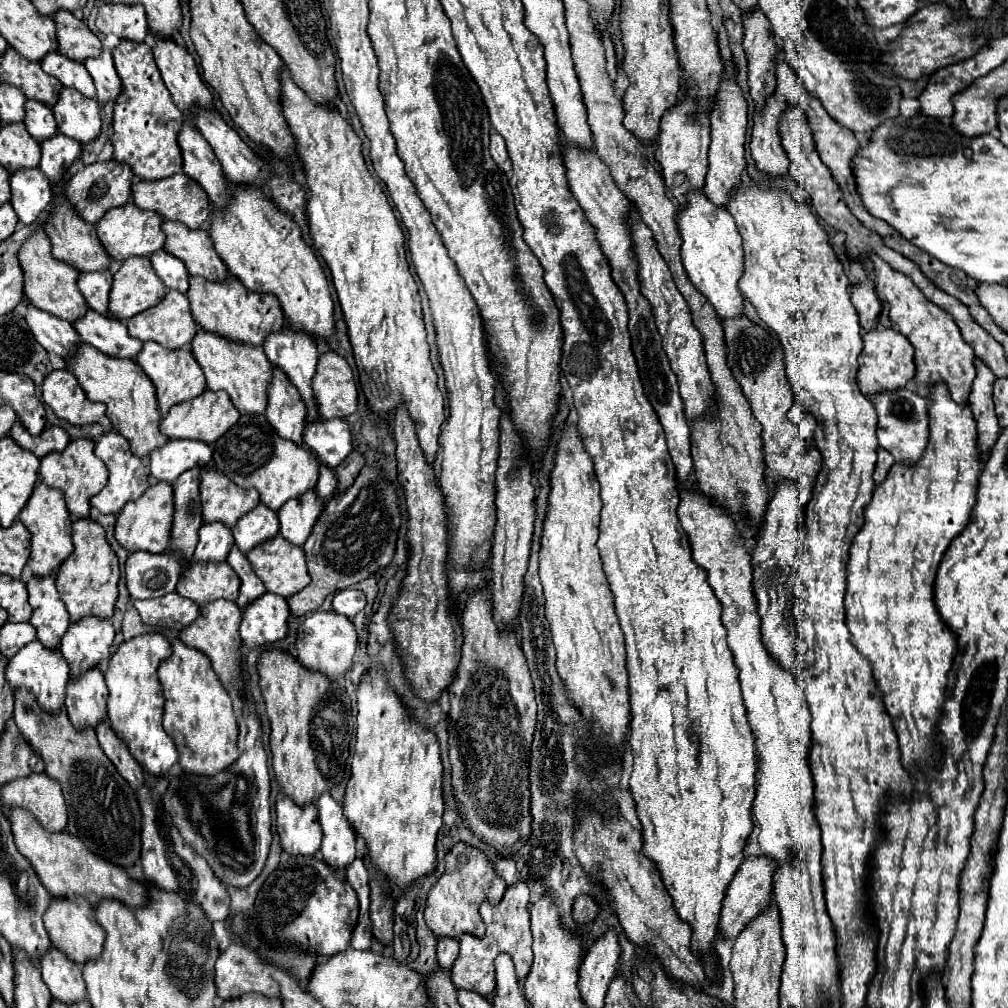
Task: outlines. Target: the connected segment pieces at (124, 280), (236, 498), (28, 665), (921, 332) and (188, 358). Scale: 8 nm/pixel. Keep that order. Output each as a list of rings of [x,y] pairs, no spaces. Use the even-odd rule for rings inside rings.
[[[128,257],[114,273],[110,291],[110,313],[116,319],[130,319],[140,311],[158,305],[168,287],[156,277],[148,257]]]
[[[204,469],[200,475],[200,497],[202,497],[202,523],[224,523],[234,527],[240,517],[260,505],[256,489],[240,489],[228,481],[216,469]]]
[[[32,641],[10,659],[10,663],[6,667],[6,681],[12,689],[30,691],[44,711],[56,713],[64,707],[66,685],[70,681],[70,669],[64,661],[64,657],[60,657],[60,651],[48,653],[48,649],[44,649],[44,645],[40,645],[40,641]]]
[[[870,253],[870,259],[874,265],[876,291],[886,297],[886,301],[890,303],[892,323],[898,327],[900,333],[904,333],[908,337],[908,341],[912,343],[912,347],[916,351],[914,353],[914,363],[916,363],[914,379],[918,383],[916,391],[922,397],[928,397],[928,385],[932,385],[934,381],[944,381],[950,389],[950,395],[956,401],[968,401],[972,381],[976,377],[974,349],[964,341],[956,321],[942,307],[928,301],[920,293],[920,289],[916,289],[914,281],[908,275],[892,269],[884,259],[876,257],[874,253]]]
[[[148,341],[148,343],[144,343],[144,349],[142,349],[142,353],[136,361],[144,369],[144,373],[152,379],[152,383],[156,385],[156,397],[158,397],[162,417],[166,417],[166,413],[172,405],[176,405],[180,401],[194,399],[194,397],[198,397],[200,393],[206,391],[204,373],[200,369],[200,365],[196,363],[196,357],[194,357],[190,347],[166,349],[156,341]]]

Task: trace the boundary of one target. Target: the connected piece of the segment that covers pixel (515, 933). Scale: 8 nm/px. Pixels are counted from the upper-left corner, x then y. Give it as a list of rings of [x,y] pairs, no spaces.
[[[518,881],[510,889],[506,889],[500,903],[482,903],[480,915],[486,923],[486,933],[482,937],[476,937],[472,933],[464,933],[460,937],[460,955],[456,963],[452,965],[452,981],[456,989],[470,989],[476,993],[482,993],[484,997],[494,991],[494,959],[498,953],[506,951],[514,957],[516,975],[518,979],[524,979],[528,975],[528,969],[532,967],[532,931],[530,931],[530,889],[526,881]]]

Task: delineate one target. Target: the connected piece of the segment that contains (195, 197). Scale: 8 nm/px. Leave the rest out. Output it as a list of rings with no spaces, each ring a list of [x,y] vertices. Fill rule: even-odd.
[[[176,173],[172,177],[158,179],[158,181],[136,181],[132,185],[132,195],[134,195],[134,203],[140,209],[156,211],[164,219],[180,221],[180,223],[188,225],[190,229],[200,229],[202,223],[210,217],[210,201],[208,201],[206,191],[184,173]]]

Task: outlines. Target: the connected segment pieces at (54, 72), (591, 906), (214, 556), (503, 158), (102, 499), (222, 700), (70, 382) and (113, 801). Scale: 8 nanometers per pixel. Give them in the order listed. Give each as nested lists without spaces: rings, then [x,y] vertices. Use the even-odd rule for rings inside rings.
[[[48,53],[40,65],[48,75],[56,77],[64,87],[74,87],[84,97],[96,97],[94,81],[82,63],[68,59],[60,53]]]
[[[580,895],[574,901],[574,909],[572,909],[572,917],[576,923],[584,925],[584,923],[592,923],[596,919],[596,915],[600,913],[600,905],[594,897],[590,895]]]
[[[202,525],[194,561],[224,563],[228,559],[232,545],[234,541],[230,529],[224,529],[224,525]]]
[[[490,129],[490,155],[492,155],[492,159],[496,161],[496,165],[498,165],[506,175],[512,173],[512,161],[510,161],[510,157],[508,157],[506,141],[504,141],[504,137],[502,137],[496,129]]]
[[[110,431],[110,433],[104,433],[100,437],[100,441],[96,443],[96,449],[94,449],[96,457],[100,457],[104,461],[104,465],[108,467],[108,483],[106,487],[96,493],[90,503],[92,507],[96,507],[100,513],[120,513],[120,509],[128,503],[128,501],[134,501],[138,499],[146,489],[148,489],[148,465],[142,463],[142,459],[136,459],[136,455],[130,453],[130,445],[128,441],[116,433],[116,431]]]
[[[168,637],[168,641],[172,645],[172,655],[158,667],[158,679],[166,699],[164,729],[176,741],[184,771],[200,775],[218,773],[238,757],[238,723],[232,699],[224,685],[220,685],[210,659],[202,651],[188,647],[180,637]]]
[[[68,369],[48,373],[42,383],[42,399],[60,419],[72,425],[96,423],[106,413],[106,405],[92,403],[80,387],[76,375]]]
[[[14,693],[14,697],[14,721],[20,733],[32,745],[32,749],[40,753],[46,767],[44,771],[50,777],[58,779],[62,785],[68,807],[66,831],[74,837],[80,837],[80,841],[84,841],[84,845],[92,849],[92,853],[96,853],[98,857],[124,869],[132,869],[142,853],[142,811],[134,793],[144,785],[142,765],[132,757],[124,741],[120,741],[116,733],[112,733],[108,719],[100,721],[96,731],[76,731],[66,713],[56,713],[56,717],[48,717],[48,713],[44,713],[36,705],[36,701],[28,697],[28,693]],[[96,735],[100,743],[96,741]],[[120,775],[132,785],[134,791]]]

